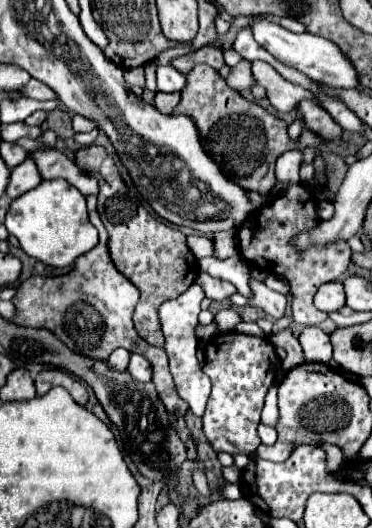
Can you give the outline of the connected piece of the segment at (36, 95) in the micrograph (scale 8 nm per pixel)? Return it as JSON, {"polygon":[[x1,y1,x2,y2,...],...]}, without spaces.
{"polygon":[[31,79,29,85,25,85,23,95,25,95,25,97,31,97,31,99,37,99,37,101,55,99,53,89,49,89,45,83,41,83,41,81,37,81,37,79]]}

